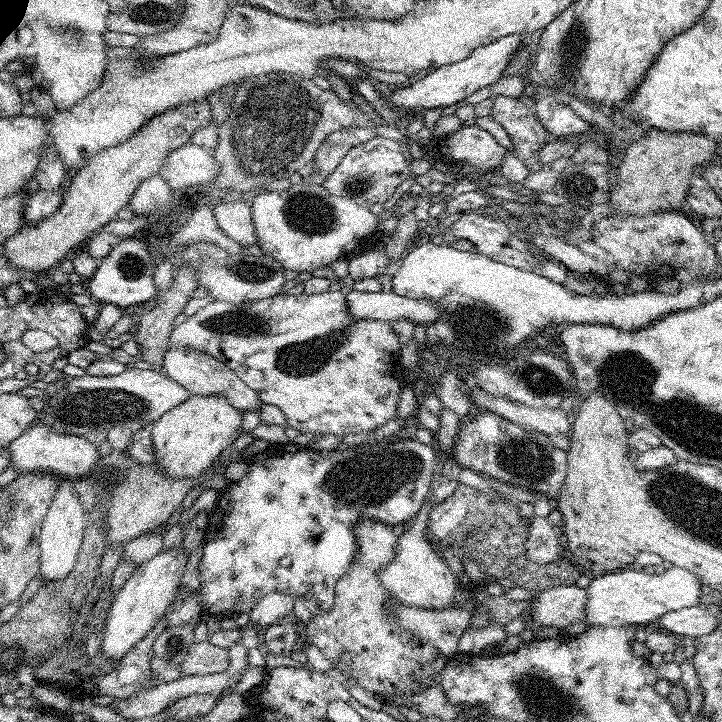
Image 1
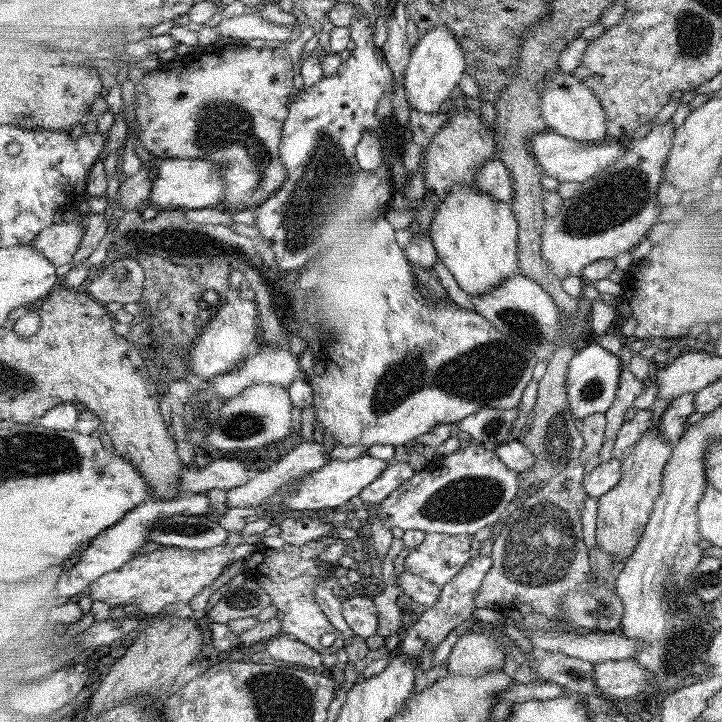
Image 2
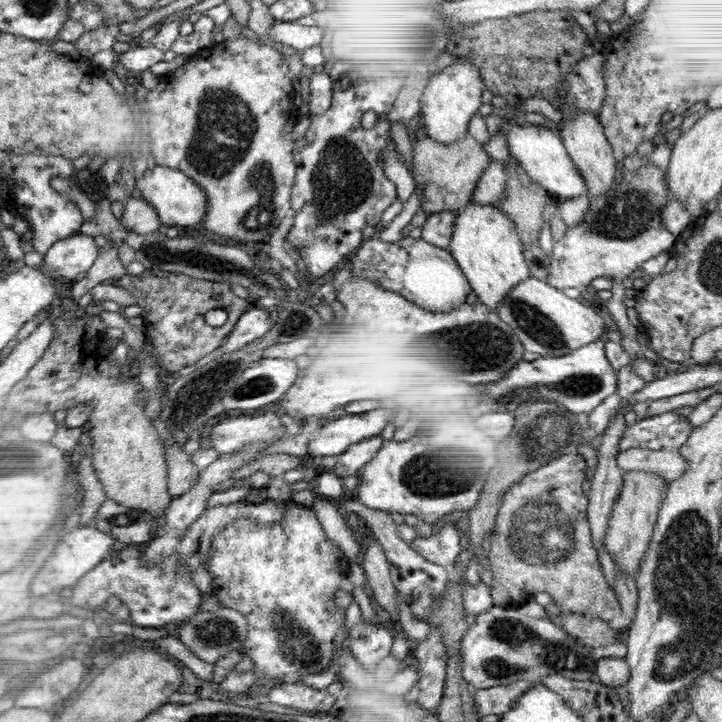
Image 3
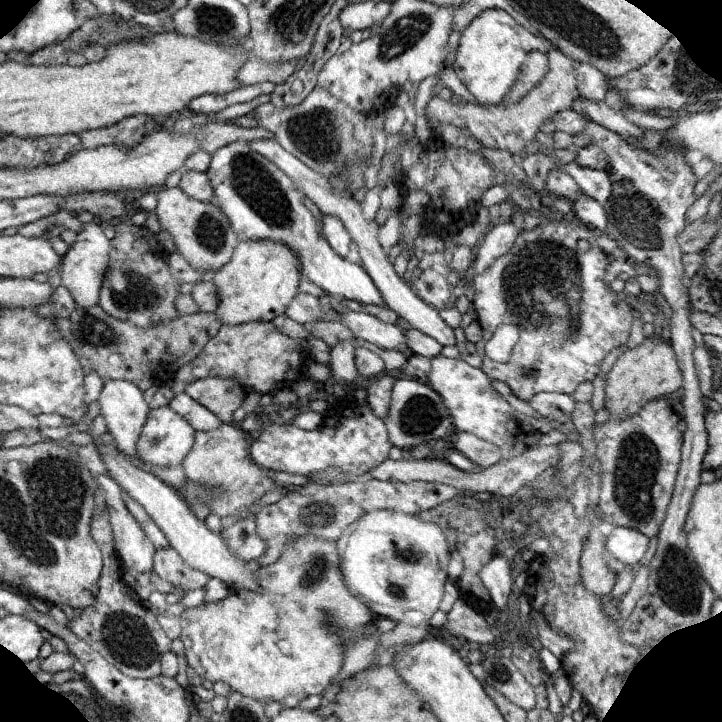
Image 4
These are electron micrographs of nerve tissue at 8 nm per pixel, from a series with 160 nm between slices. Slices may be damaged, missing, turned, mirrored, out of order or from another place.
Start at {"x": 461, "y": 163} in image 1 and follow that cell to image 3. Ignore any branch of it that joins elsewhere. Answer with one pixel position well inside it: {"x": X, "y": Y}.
{"x": 372, "y": 645}

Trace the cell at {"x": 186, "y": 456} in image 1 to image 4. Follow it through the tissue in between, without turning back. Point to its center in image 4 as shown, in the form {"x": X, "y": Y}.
{"x": 260, "y": 279}

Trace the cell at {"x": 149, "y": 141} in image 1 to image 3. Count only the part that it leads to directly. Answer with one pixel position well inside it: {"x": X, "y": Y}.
{"x": 632, "y": 520}

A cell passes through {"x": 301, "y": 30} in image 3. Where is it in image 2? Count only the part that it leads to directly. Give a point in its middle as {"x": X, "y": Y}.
{"x": 250, "y": 28}

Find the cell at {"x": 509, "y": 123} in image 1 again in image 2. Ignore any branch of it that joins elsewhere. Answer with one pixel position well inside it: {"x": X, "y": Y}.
{"x": 288, "y": 572}

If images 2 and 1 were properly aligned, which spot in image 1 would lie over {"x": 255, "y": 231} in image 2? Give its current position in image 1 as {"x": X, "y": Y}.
{"x": 419, "y": 496}

